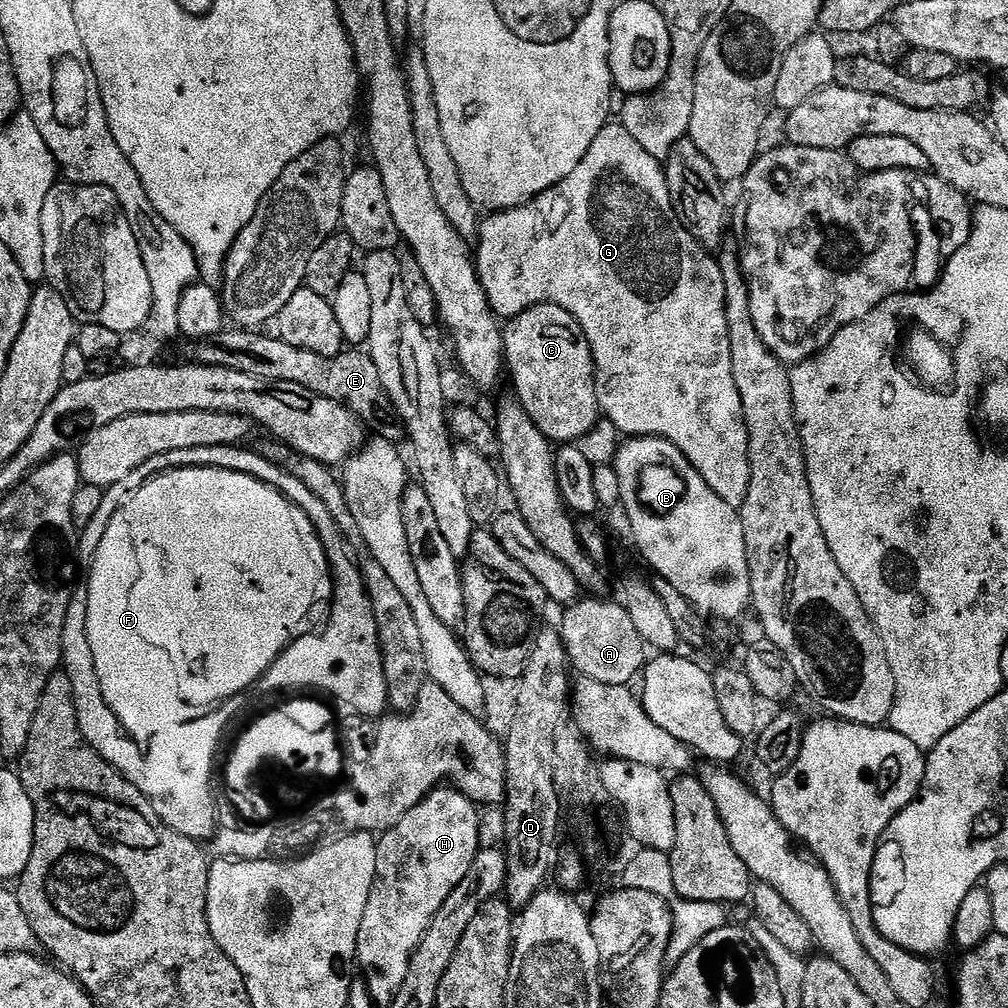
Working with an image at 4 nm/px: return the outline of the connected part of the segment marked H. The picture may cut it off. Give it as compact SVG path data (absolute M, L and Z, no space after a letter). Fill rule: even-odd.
M439 786L422 798L401 820L379 837L376 845L376 877L366 902L366 914L362 914L362 926L356 939L355 963L360 964L362 979L368 987L373 1005L391 1005L392 999L406 982L406 970L410 958L416 952L421 938L426 934L434 914L450 898L450 890L466 878L480 846L481 809L472 803L466 794L453 786Z

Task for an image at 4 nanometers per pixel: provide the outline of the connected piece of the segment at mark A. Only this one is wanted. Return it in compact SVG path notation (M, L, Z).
M577 599L575 604L569 604L563 609L564 617L558 623L558 631L564 641L565 654L568 657L568 663L573 669L575 667L580 671L579 675L585 680L602 682L610 686L631 685L632 679L641 675L642 669L646 663L646 645L644 639L638 634L630 614L616 603L615 599L608 600L584 600Z

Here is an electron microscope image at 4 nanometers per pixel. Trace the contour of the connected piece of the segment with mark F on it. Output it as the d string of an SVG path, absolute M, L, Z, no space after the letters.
M173 468L141 483L136 490L110 519L102 534L105 538L103 547L91 553L92 569L88 572L86 587L86 634L90 654L94 654L94 670L102 699L108 703L124 731L136 740L147 740L157 736L163 728L203 721L203 716L212 711L215 713L229 696L243 692L263 676L293 640L315 633L328 618L333 575L310 518L306 518L303 510L294 506L294 502L287 500L279 490L252 476L227 472L225 468Z

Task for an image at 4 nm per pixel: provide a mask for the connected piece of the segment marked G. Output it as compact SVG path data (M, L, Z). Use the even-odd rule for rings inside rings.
M609 123L600 131L598 138L594 138L594 146L586 150L586 158L582 158L582 162L578 162L578 167L571 174L566 174L562 182L558 182L540 196L535 196L532 201L520 208L485 215L479 221L476 242L476 246L474 244L476 272L480 275L480 281L486 290L486 298L497 317L517 316L535 304L562 306L562 310L566 310L578 322L578 326L590 342L592 360L596 363L596 397L600 403L603 419L614 422L619 432L628 438L660 436L663 440L669 440L671 444L678 446L678 450L682 450L682 454L692 463L694 470L702 474L707 486L718 494L718 498L722 498L722 502L726 502L734 509L740 509L746 502L746 494L750 488L750 458L748 431L742 414L742 398L734 382L734 366L730 358L724 269L720 267L719 259L698 243L684 228L684 223L677 218L661 161L646 154L646 150L642 150L642 146L638 146L638 141L619 123Z

